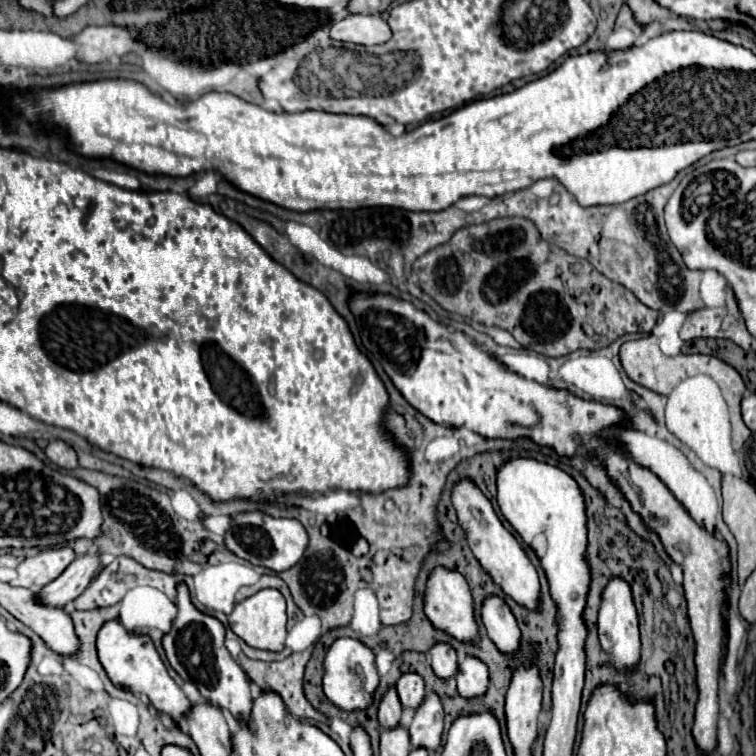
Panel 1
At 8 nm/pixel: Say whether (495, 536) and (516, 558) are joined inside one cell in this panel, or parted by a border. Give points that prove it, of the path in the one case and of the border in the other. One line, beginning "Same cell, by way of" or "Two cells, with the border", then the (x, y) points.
Same cell, by way of (500, 552)

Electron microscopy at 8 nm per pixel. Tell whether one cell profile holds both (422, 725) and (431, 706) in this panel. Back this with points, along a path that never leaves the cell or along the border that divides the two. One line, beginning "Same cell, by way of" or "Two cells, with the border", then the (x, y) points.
Same cell, by way of (427, 716)

